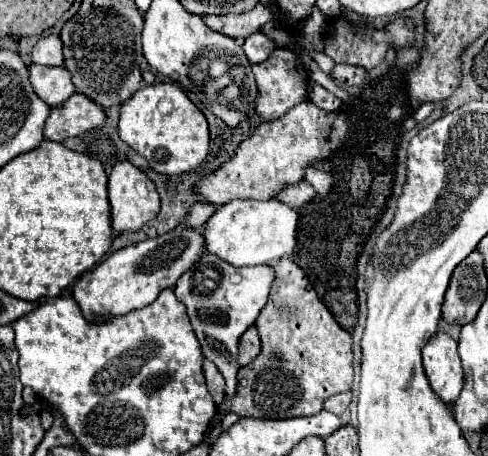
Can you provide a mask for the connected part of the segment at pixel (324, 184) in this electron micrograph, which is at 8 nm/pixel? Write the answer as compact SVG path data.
M314 167L306 169L306 179L312 183L316 193L322 195L322 197L326 197L334 189L334 185L336 185L336 179L334 179L332 173L324 173L324 171L314 169Z

